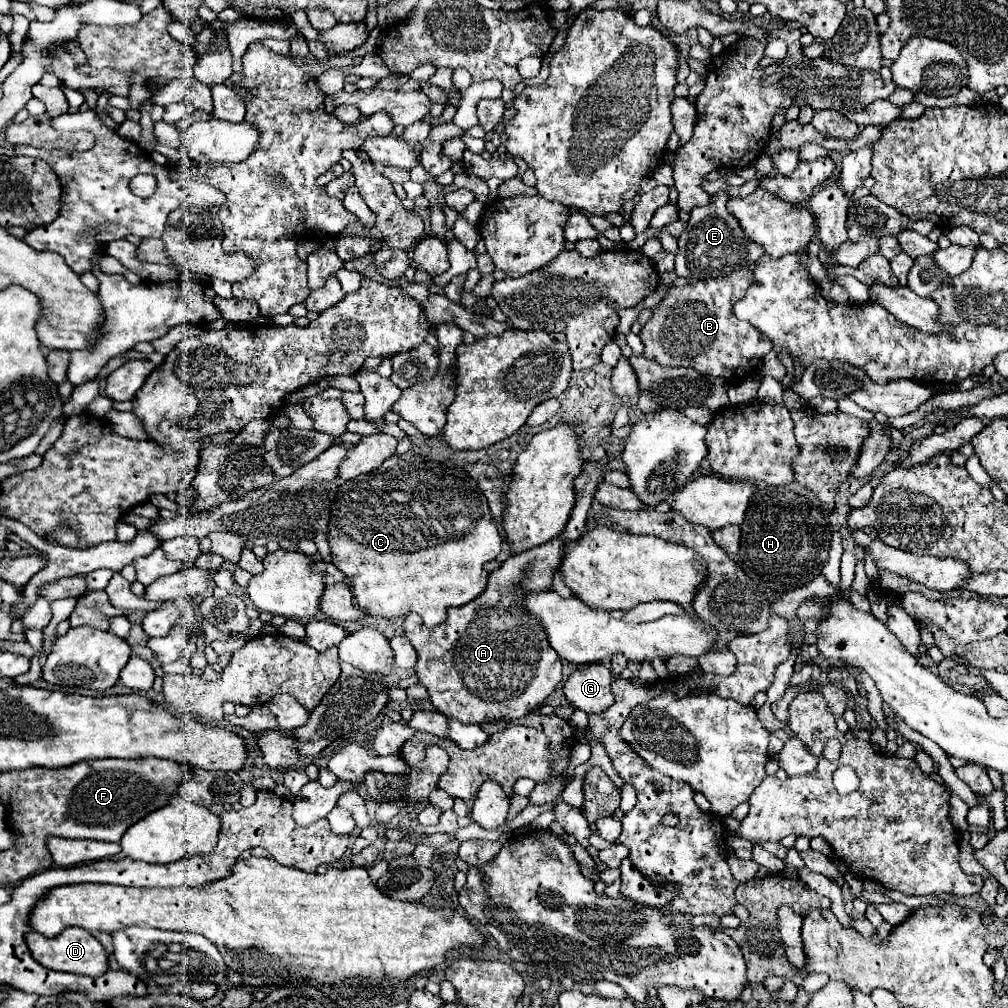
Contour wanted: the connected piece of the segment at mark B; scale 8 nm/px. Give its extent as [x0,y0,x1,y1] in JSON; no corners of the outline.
[639,268,771,382]

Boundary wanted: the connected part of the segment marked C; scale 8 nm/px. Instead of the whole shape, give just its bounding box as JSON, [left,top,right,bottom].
[327,452,503,628]

